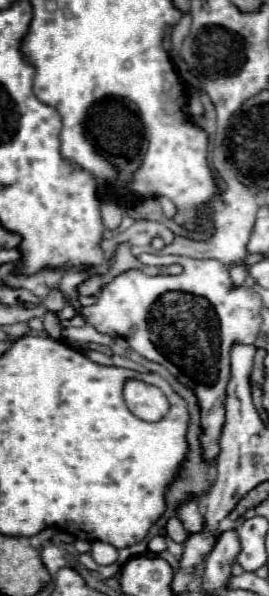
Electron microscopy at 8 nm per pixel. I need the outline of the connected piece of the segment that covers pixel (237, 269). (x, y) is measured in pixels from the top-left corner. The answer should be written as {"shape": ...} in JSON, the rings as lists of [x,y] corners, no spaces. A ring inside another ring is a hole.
{"shape":[[[240,262],[240,264],[234,264],[232,268],[230,268],[230,276],[232,276],[232,282],[234,282],[234,286],[242,286],[244,284],[244,280],[246,280],[246,276],[248,276],[248,264],[244,264],[244,262]]]}

